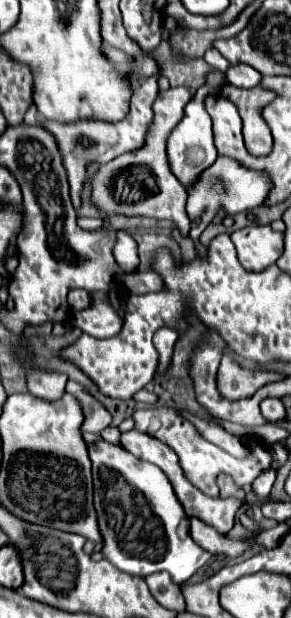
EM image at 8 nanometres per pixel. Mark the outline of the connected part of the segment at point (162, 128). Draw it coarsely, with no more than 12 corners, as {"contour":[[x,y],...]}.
{"contour":[[177,86],[153,104],[143,148],[103,164],[93,202],[113,214],[153,216],[189,234],[187,188],[165,156],[193,100]]}

